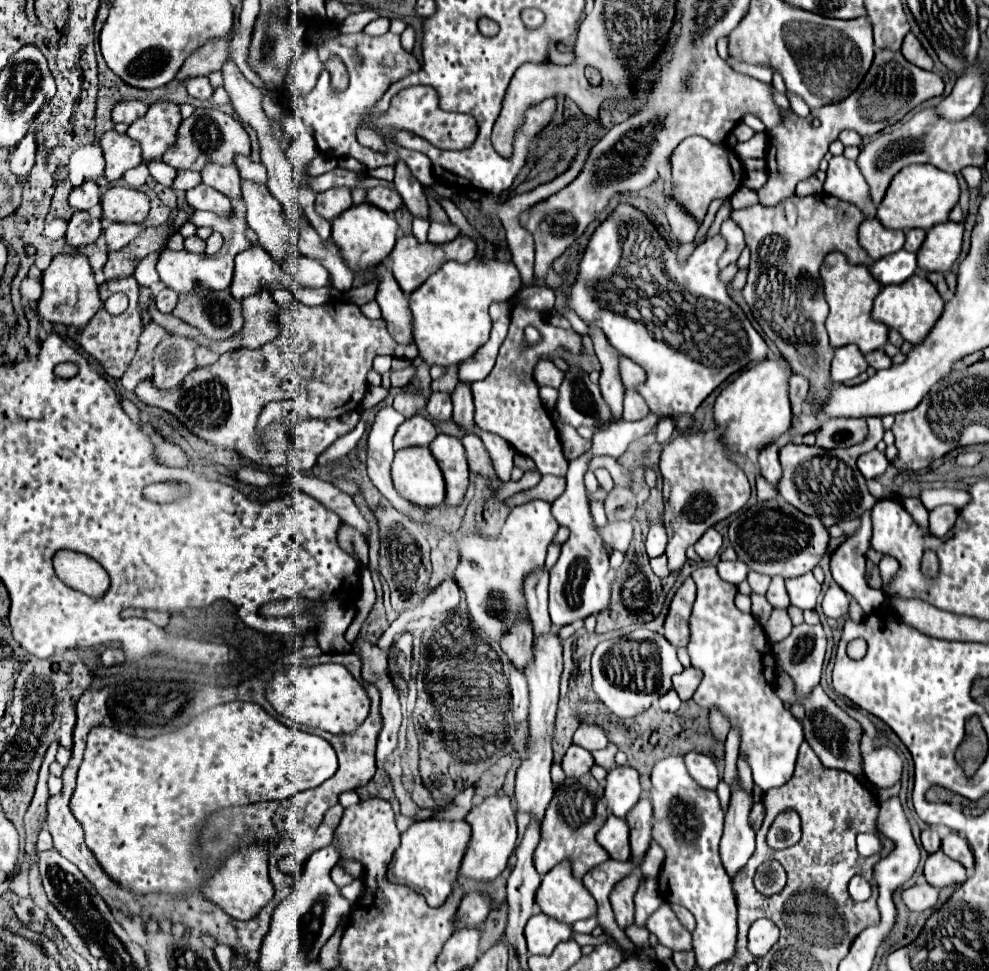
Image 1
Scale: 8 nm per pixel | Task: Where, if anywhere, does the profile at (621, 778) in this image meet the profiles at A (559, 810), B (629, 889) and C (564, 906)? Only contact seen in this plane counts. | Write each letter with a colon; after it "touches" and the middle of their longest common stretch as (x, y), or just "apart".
A: touches (605, 800)
B: apart
C: apart

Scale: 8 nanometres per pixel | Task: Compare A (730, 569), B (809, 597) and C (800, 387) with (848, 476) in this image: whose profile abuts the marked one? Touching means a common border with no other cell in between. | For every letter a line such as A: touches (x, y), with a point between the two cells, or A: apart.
A: apart
B: apart
C: apart

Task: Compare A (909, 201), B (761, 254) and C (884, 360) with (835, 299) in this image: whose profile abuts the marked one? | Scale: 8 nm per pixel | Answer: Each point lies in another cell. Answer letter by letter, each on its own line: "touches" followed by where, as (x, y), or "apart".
A: apart
B: touches (823, 288)
C: touches (873, 350)

